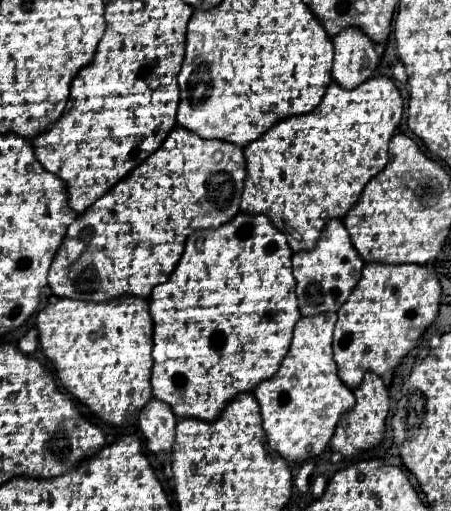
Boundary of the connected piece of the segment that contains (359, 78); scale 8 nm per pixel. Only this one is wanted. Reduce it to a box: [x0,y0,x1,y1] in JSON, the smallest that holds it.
[333,28,377,90]

